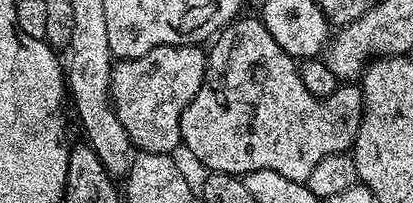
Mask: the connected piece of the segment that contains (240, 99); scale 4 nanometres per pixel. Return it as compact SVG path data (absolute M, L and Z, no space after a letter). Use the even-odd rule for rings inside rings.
M239 17L228 23L218 35L214 36L213 42L210 44L211 51L209 47L206 52L207 74L203 77L203 84L197 89L195 96L185 105L185 109L181 113L182 146L184 148L187 146L207 166L208 172L220 171L226 175L242 177L257 169L273 169L277 173L281 173L281 177L289 177L289 181L297 181L301 185L306 184L309 173L313 173L313 165L317 165L317 161L321 161L321 157L329 157L329 153L337 153L338 151L346 152L354 144L363 120L365 106L363 92L355 85L340 85L327 99L313 97L313 93L309 93L309 89L305 89L305 85L301 85L299 63L292 59L289 53L285 53L285 49L281 49L281 45L277 45L277 41L273 41L273 33L269 33L269 29L265 29L262 18L243 18Z

